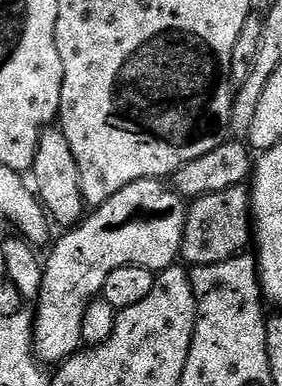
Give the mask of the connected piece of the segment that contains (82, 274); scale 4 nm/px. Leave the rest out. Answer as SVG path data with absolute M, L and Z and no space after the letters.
M162 179L138 180L125 186L125 190L113 194L113 198L109 198L104 204L88 211L78 224L64 231L67 233L59 241L56 239L50 245L51 257L45 260L43 285L37 299L39 309L35 308L33 312L34 353L44 365L58 366L84 347L81 326L85 310L102 293L105 278L109 278L113 270L130 264L166 266L180 259L188 207L188 201L170 183Z

